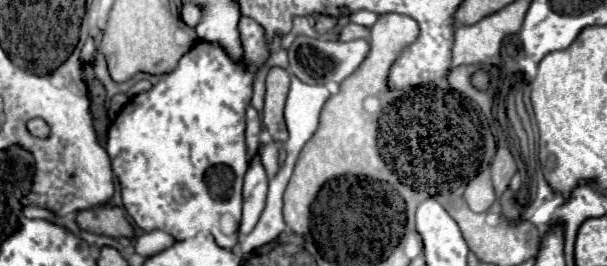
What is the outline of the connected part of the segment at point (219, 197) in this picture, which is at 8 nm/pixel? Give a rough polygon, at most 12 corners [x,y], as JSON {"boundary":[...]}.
{"boundary":[[200,40],[108,130],[122,202],[178,241],[240,222],[248,68]]}

